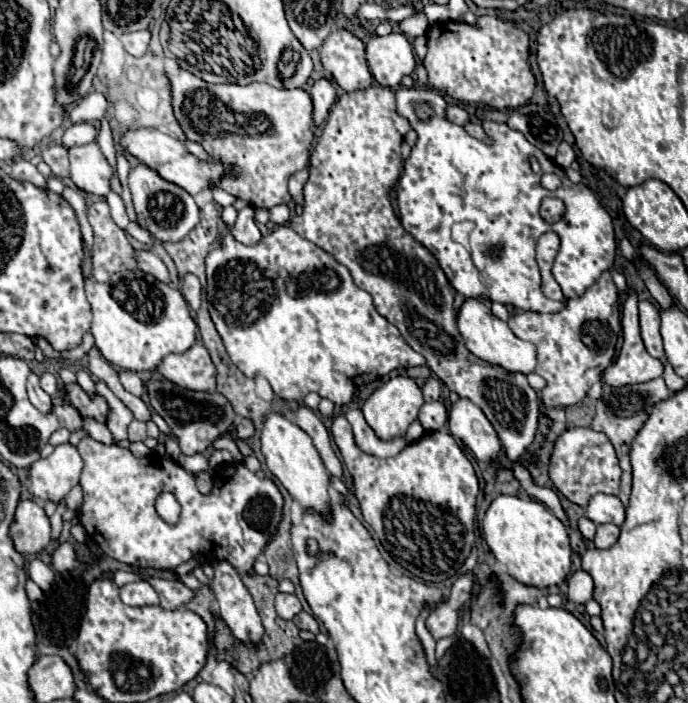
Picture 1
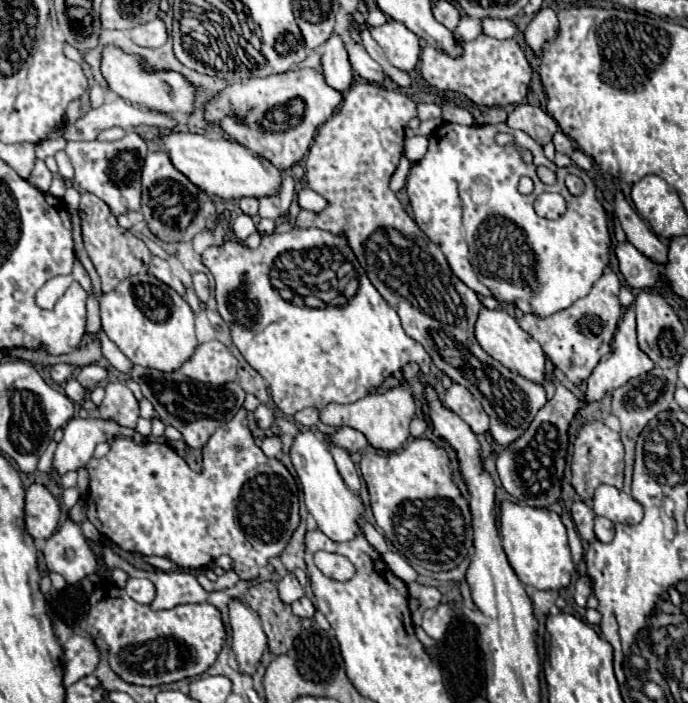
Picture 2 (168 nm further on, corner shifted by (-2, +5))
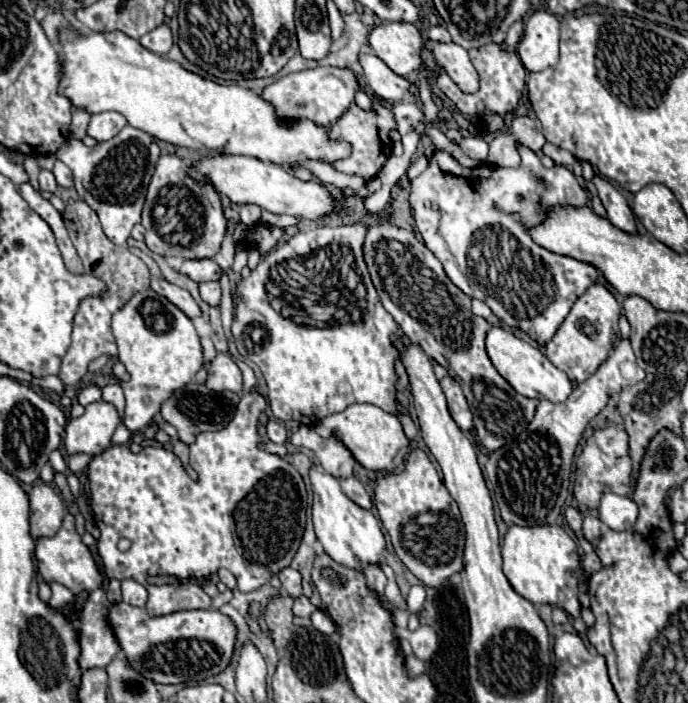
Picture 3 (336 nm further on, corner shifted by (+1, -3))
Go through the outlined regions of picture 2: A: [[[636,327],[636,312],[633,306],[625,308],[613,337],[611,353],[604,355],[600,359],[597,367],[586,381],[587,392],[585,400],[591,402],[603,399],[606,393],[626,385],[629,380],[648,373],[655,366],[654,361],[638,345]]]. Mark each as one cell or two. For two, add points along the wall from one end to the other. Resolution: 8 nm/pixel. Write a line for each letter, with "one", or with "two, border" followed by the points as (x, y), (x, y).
A: one

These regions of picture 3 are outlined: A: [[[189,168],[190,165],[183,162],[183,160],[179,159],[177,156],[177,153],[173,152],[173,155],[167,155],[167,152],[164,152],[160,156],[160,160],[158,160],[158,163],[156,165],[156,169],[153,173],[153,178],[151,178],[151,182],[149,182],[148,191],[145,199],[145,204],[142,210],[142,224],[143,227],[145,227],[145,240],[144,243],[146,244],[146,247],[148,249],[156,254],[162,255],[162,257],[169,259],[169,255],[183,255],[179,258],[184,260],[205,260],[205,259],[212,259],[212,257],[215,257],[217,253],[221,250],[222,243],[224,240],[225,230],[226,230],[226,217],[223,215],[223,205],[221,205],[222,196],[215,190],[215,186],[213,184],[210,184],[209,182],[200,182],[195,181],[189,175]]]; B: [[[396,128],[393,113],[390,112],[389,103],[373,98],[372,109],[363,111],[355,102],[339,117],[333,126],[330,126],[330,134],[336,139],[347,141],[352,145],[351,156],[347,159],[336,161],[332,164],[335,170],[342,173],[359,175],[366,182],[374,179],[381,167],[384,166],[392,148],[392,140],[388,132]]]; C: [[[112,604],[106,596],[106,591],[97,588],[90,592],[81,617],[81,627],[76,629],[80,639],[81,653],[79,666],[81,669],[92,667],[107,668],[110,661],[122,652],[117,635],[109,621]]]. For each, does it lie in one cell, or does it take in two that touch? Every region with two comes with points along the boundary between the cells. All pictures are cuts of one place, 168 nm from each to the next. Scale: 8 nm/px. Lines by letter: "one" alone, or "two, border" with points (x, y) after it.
A: one
B: one
C: one

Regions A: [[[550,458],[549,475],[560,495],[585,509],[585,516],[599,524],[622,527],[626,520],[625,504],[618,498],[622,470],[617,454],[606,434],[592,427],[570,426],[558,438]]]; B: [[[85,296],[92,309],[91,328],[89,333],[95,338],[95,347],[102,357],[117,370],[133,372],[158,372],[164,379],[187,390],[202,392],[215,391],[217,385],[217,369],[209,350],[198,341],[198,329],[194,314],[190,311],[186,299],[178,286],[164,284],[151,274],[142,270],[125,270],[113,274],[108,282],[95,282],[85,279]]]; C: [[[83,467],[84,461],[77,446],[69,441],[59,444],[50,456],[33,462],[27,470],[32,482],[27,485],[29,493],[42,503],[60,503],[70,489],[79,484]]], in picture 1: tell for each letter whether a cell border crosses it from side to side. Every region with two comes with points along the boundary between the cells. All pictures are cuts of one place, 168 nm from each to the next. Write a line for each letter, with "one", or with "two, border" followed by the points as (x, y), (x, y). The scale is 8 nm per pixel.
A: two, border (616, 495), (597, 492), (588, 500), (585, 509)
B: two, border (198, 341), (180, 353), (166, 355), (158, 364), (156, 371)
C: one

